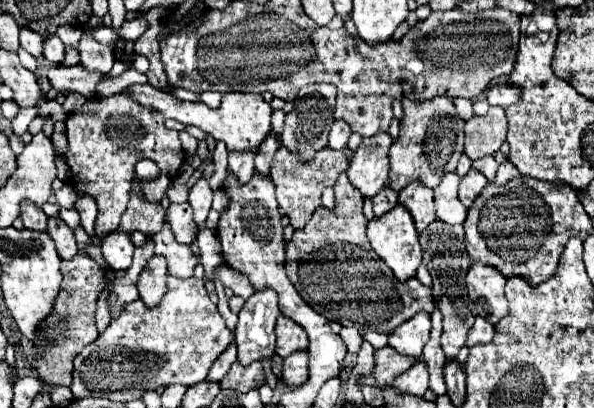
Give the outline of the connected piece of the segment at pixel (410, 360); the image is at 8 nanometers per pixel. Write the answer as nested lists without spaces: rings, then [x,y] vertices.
[[[384,347],[376,351],[376,371],[374,379],[360,379],[360,383],[366,385],[390,385],[394,377],[404,373],[408,367],[412,367],[416,361],[414,357],[402,357],[400,353],[394,353],[394,349]]]

